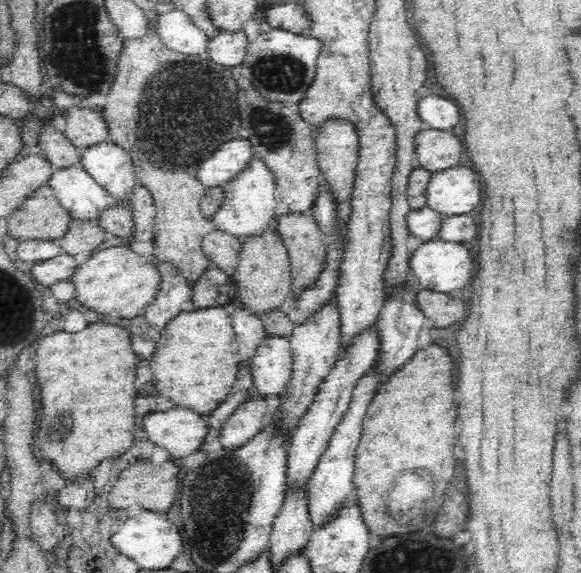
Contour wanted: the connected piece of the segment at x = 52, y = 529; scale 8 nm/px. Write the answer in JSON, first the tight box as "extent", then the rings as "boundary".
{"extent":[30,502,63,551],"boundary":[[[33,502],[30,517],[32,535],[42,550],[49,551],[56,548],[63,539],[62,529],[58,527],[56,518],[54,511],[45,502]]]}

